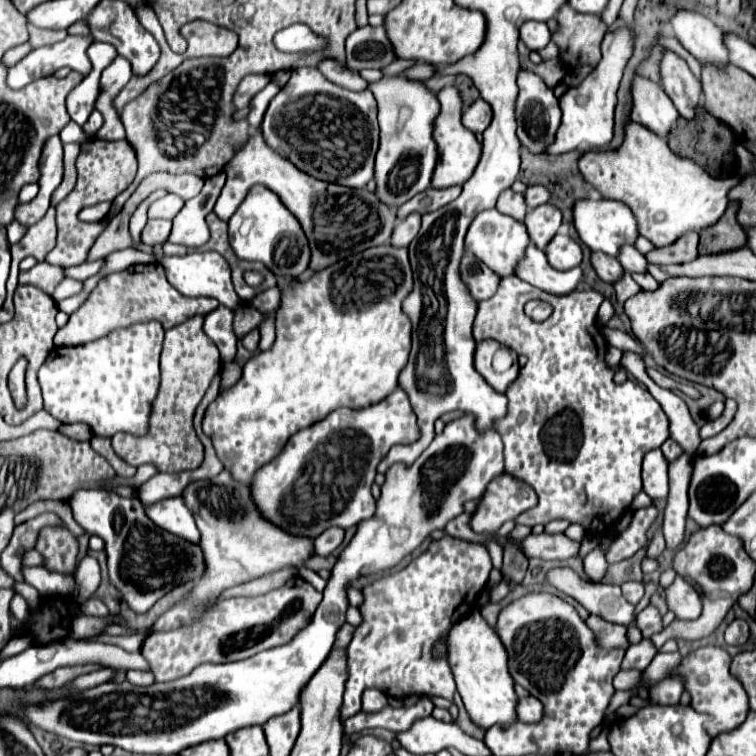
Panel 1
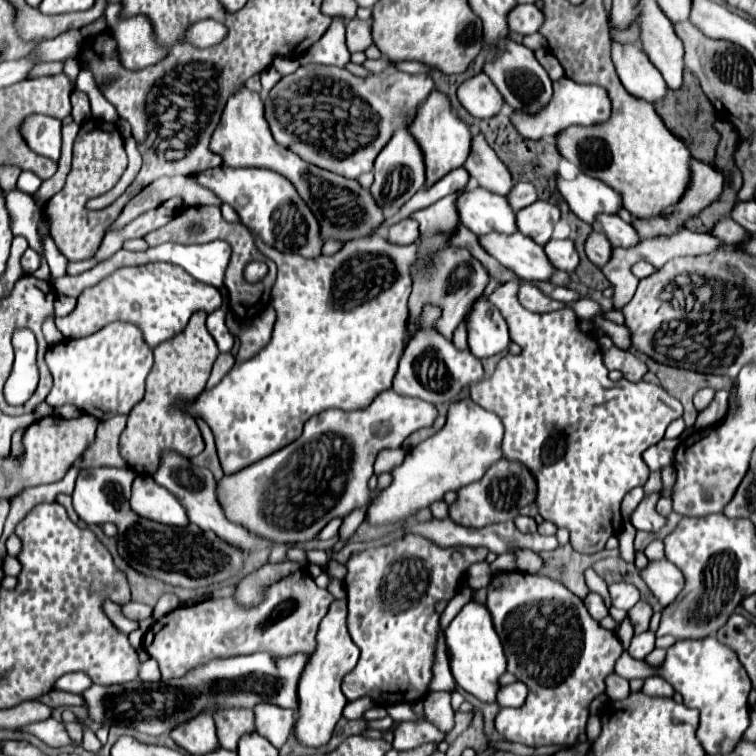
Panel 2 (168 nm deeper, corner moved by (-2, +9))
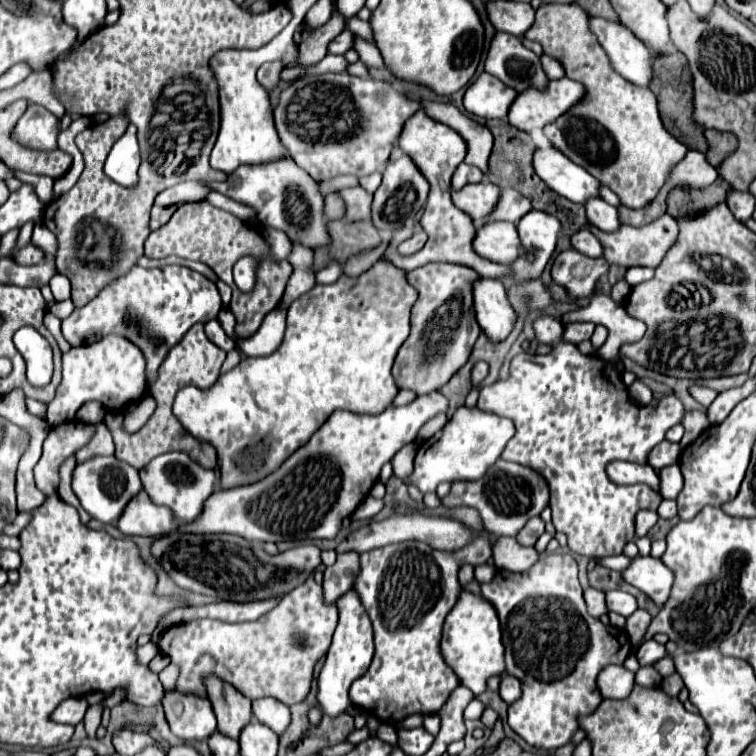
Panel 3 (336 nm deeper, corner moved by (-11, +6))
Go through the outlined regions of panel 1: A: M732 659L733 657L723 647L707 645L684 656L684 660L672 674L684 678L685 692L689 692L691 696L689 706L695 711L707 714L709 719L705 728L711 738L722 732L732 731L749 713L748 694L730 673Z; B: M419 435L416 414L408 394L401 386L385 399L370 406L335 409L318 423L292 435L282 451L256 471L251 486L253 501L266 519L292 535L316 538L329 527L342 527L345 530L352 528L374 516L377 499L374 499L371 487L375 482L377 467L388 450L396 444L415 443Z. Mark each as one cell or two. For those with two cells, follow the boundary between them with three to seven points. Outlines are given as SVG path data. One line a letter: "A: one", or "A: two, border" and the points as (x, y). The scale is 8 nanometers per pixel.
A: one
B: one

